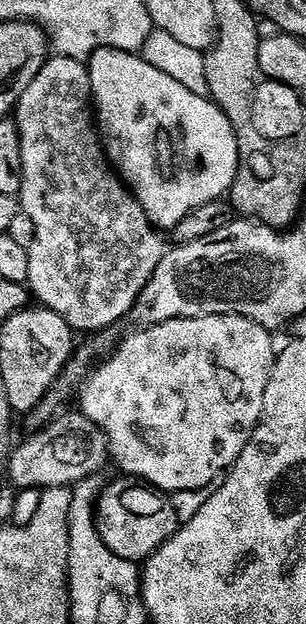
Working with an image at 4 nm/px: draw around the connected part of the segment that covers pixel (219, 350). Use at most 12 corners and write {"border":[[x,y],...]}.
{"border":[[137,329],[84,417],[161,493],[212,488],[261,423],[274,336]]}

